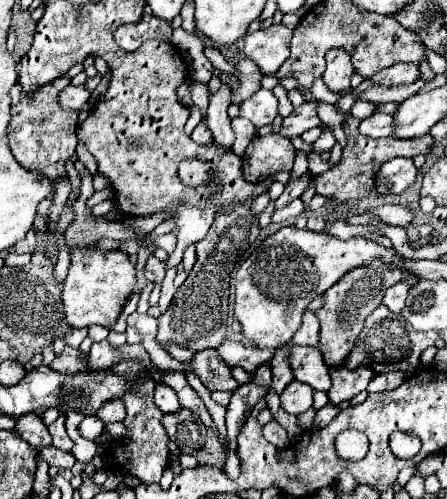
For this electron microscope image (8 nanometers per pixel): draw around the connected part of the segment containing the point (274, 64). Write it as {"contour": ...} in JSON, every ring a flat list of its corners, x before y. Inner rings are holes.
{"contour":[[270,25,268,29,248,33,244,39,244,57,254,61,264,75,274,75,290,55,288,45,292,39,292,31,284,25]]}

